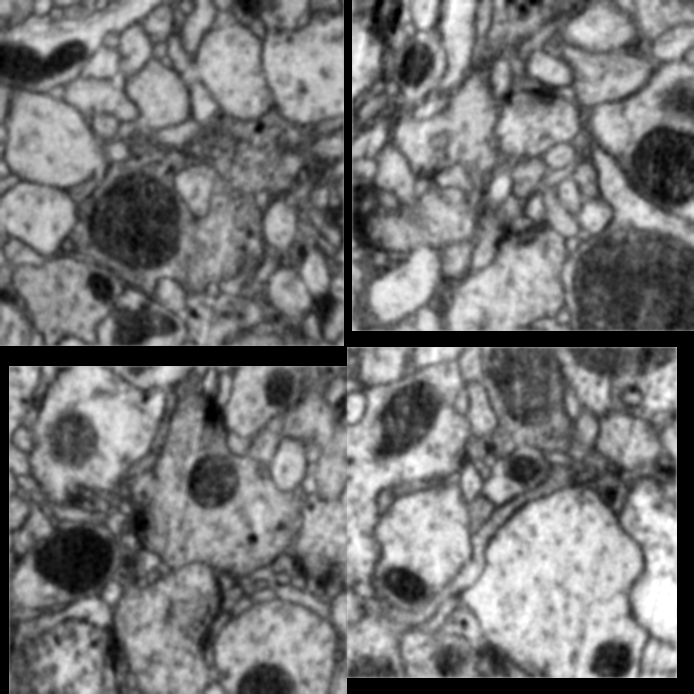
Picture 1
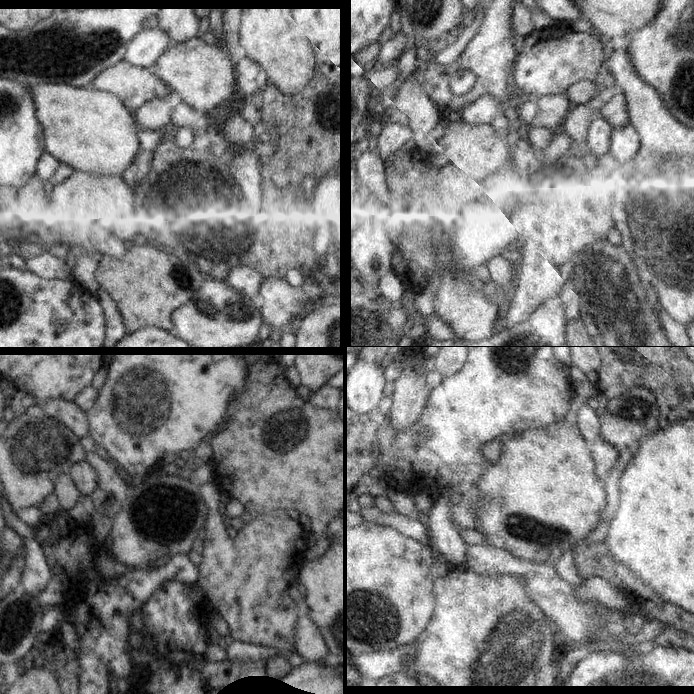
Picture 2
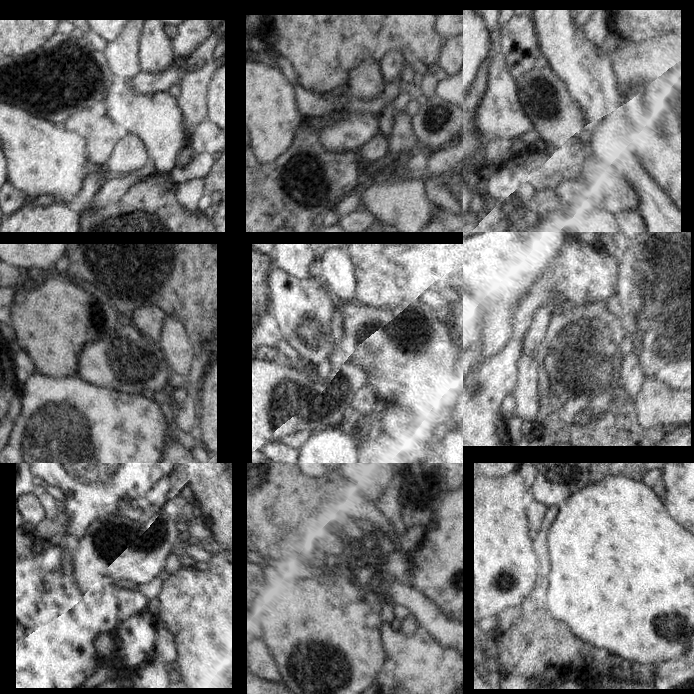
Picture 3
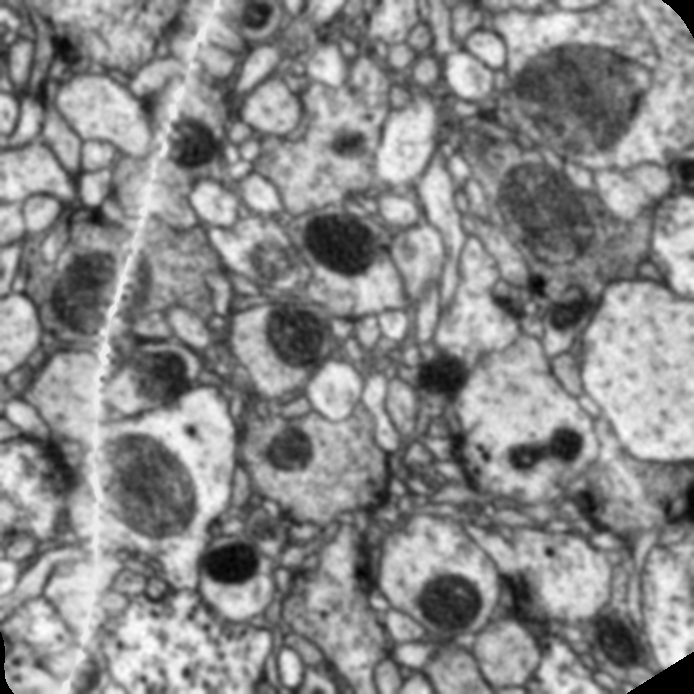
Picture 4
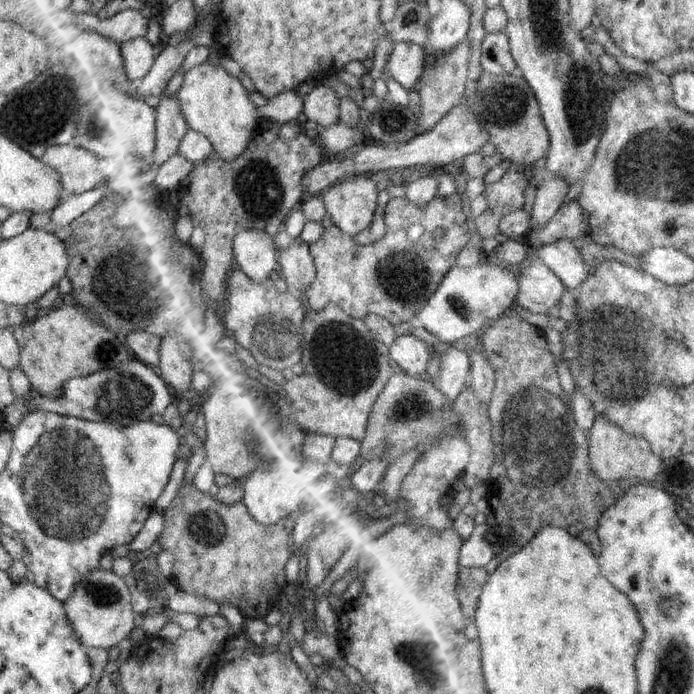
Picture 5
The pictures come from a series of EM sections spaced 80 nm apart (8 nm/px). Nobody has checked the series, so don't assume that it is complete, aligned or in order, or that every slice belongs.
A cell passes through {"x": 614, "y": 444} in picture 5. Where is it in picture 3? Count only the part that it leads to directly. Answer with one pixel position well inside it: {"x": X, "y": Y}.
{"x": 658, "y": 407}

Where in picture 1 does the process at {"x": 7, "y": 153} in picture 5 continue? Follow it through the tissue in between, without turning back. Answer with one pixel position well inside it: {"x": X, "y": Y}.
{"x": 50, "y": 143}

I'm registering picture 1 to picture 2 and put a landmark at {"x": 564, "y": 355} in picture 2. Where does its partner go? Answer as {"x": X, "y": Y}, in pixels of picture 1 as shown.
{"x": 461, "y": 413}

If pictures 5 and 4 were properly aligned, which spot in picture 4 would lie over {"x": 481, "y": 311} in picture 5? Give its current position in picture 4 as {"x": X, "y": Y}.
{"x": 435, "y": 131}

